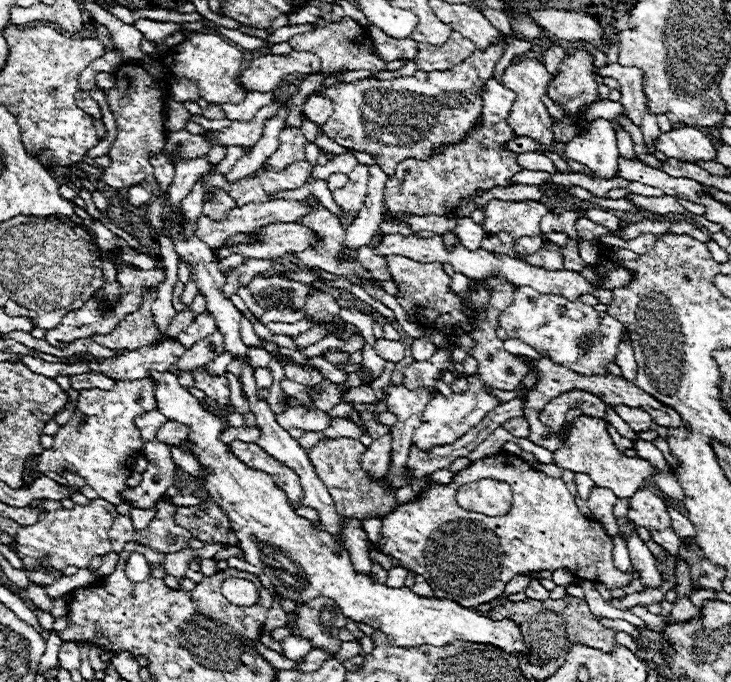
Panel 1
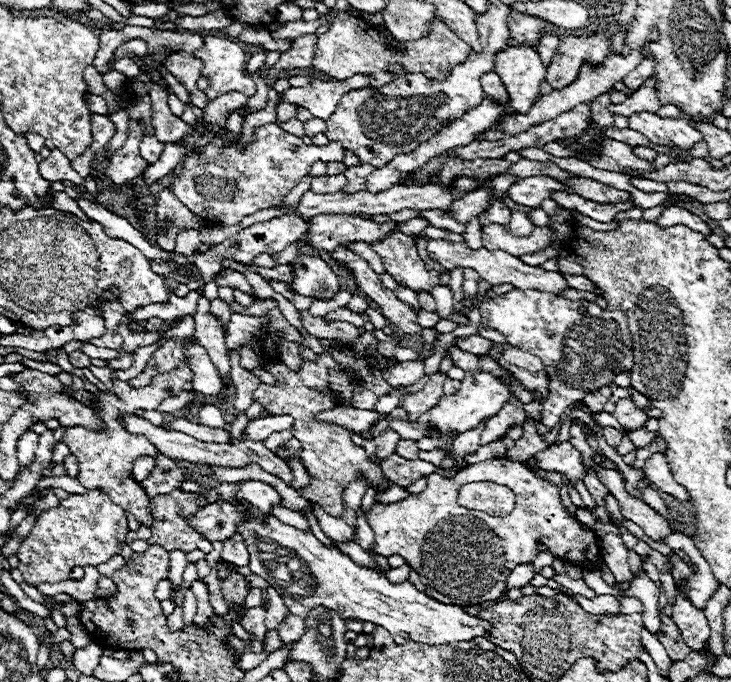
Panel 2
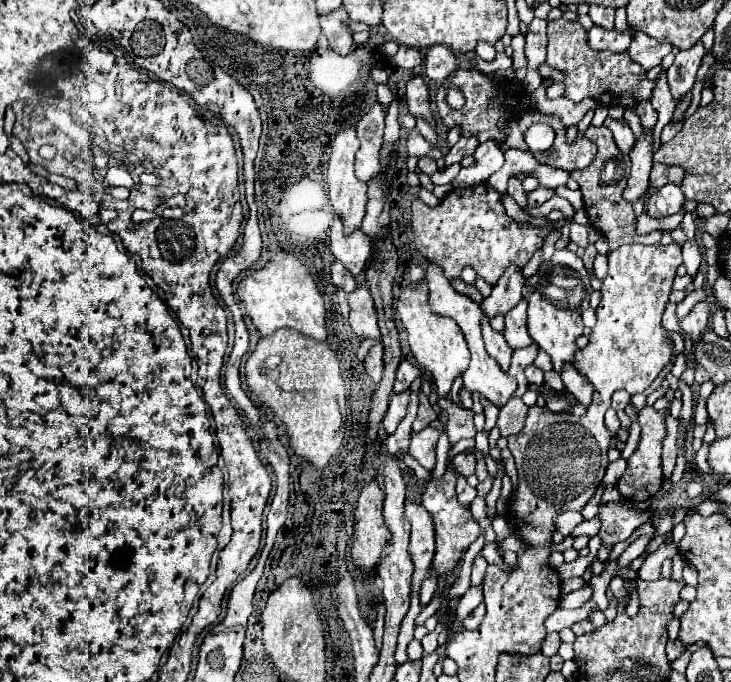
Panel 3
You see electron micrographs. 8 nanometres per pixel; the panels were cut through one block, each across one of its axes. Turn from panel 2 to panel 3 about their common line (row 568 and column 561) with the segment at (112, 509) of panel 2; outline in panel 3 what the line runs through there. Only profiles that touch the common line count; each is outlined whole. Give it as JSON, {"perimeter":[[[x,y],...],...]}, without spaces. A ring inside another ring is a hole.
{"perimeter":[[[552,20],[548,22],[548,60],[546,64],[566,72],[566,98],[580,102],[584,98],[594,98],[604,106],[622,106],[632,108],[636,102],[650,100],[654,82],[646,80],[642,66],[630,60],[630,56],[614,54],[610,50],[592,50],[586,42],[586,30],[580,22],[574,20]]]}

